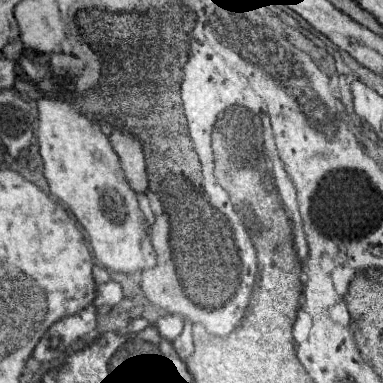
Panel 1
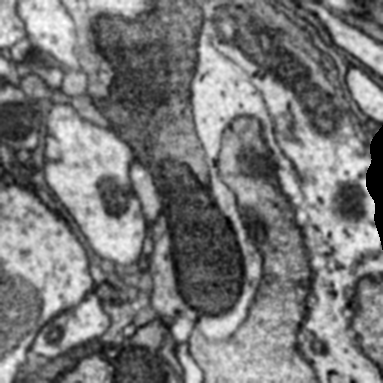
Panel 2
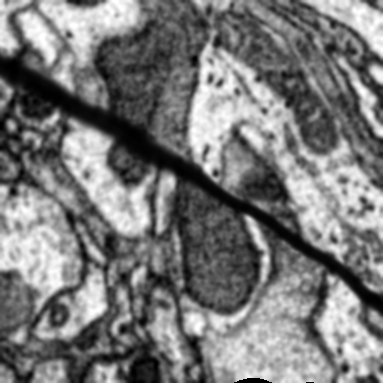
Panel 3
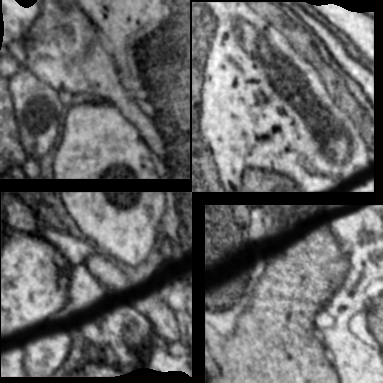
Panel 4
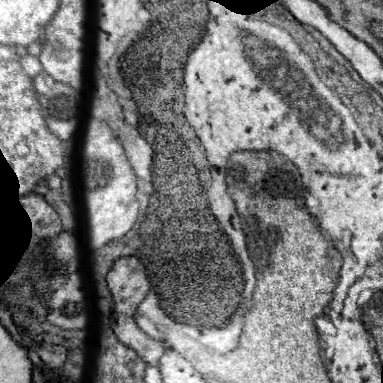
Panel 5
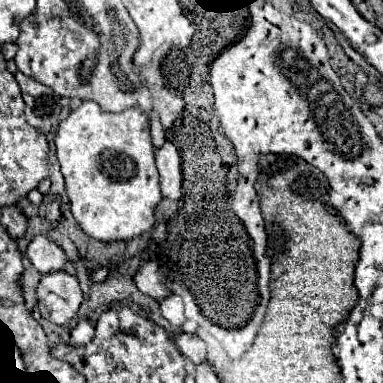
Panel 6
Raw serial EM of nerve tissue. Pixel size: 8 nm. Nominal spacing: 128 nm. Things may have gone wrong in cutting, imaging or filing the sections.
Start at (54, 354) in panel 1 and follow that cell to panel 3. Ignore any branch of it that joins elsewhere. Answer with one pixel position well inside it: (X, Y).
(63, 320)

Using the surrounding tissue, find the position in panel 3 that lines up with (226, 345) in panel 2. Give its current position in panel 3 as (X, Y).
(233, 335)

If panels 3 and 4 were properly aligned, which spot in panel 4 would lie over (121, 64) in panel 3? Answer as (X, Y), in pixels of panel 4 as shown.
(136, 49)

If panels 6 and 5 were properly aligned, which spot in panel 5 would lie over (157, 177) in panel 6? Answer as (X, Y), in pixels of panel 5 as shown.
(136, 178)

